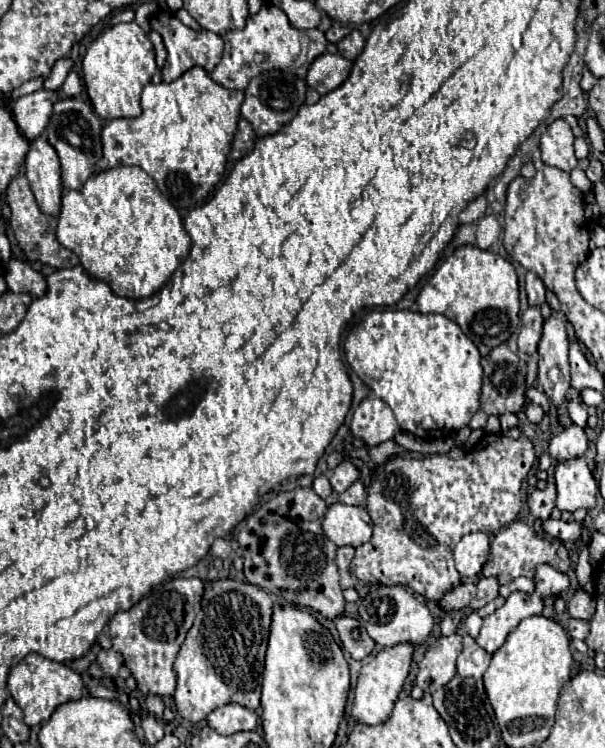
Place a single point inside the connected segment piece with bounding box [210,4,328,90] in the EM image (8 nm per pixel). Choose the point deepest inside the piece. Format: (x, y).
(269, 34)

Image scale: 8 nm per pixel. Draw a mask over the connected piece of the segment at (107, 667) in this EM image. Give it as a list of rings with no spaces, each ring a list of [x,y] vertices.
[[[108,650],[108,652],[100,652],[98,654],[98,662],[100,662],[100,666],[102,666],[102,670],[106,672],[106,674],[110,674],[110,676],[118,676],[118,670],[120,670],[120,666],[124,664],[124,660],[122,660],[122,656],[120,656],[120,652],[116,652],[116,650]]]

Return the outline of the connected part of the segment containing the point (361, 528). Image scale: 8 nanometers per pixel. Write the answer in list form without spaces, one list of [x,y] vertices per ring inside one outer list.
[[[332,504],[324,516],[322,530],[336,546],[354,546],[358,548],[372,536],[372,524],[368,512],[362,506]]]

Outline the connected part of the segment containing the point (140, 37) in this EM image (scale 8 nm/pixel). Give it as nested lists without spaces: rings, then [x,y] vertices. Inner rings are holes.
[[[136,22],[116,24],[104,30],[90,44],[82,60],[86,92],[90,96],[94,112],[104,120],[140,116],[140,94],[142,88],[152,80],[154,72],[154,46],[148,38],[148,32],[144,32]]]

